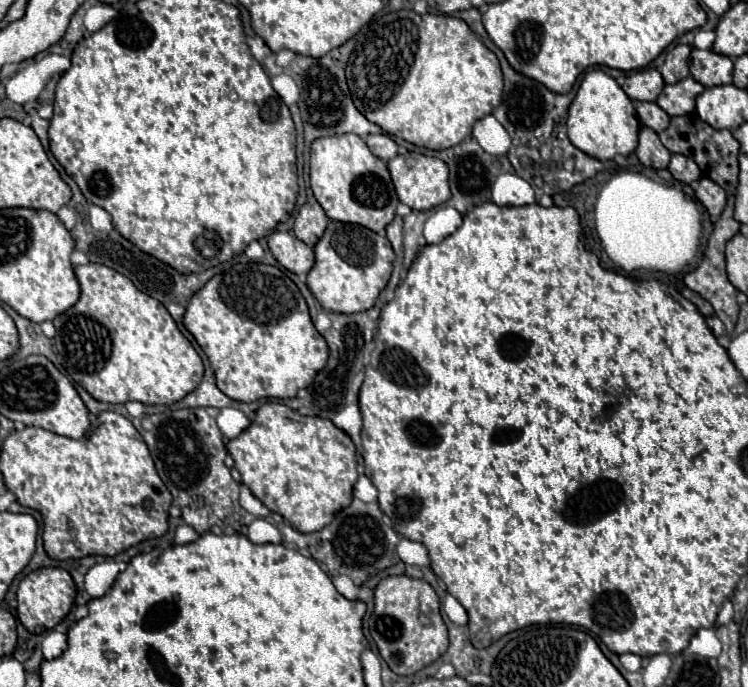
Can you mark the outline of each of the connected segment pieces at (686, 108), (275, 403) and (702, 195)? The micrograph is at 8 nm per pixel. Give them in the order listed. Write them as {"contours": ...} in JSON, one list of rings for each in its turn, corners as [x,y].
{"contours":[[[[687,77],[679,83],[665,85],[663,93],[657,99],[657,105],[671,117],[689,115],[695,109],[695,97],[703,93],[703,85],[697,83],[693,77]]],[[[268,400],[255,413],[251,425],[235,439],[227,443],[227,451],[235,461],[235,469],[241,475],[241,483],[251,489],[251,493],[273,513],[285,517],[297,531],[313,533],[329,525],[339,509],[345,509],[353,501],[353,485],[357,481],[357,461],[355,445],[337,429],[329,419],[305,417],[289,409],[278,400]]],[[[701,177],[695,183],[695,197],[703,203],[703,207],[711,215],[711,219],[717,219],[723,213],[725,203],[727,203],[725,191],[719,185],[715,185],[711,179],[707,179],[707,177]]]]}

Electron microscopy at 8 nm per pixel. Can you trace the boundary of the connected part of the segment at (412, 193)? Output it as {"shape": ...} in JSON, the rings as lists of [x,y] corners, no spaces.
{"shape":[[[403,153],[387,161],[387,169],[391,173],[399,201],[411,207],[413,211],[427,211],[431,207],[439,207],[451,197],[449,183],[447,183],[449,177],[447,165],[435,157],[427,157],[423,153]]]}

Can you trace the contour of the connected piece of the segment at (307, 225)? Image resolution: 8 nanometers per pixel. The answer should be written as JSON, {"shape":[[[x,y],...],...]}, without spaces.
{"shape":[[[317,201],[315,203],[305,203],[297,213],[297,219],[295,219],[295,225],[293,225],[293,233],[305,245],[313,247],[321,239],[325,227],[327,227],[327,221],[329,219],[327,219],[325,211],[321,209],[321,205]]]}

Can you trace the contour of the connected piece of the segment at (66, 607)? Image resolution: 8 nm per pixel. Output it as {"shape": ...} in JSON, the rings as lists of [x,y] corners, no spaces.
{"shape":[[[61,567],[37,569],[23,577],[19,583],[17,617],[29,633],[47,633],[71,611],[73,601],[75,601],[75,583],[65,569]]]}

